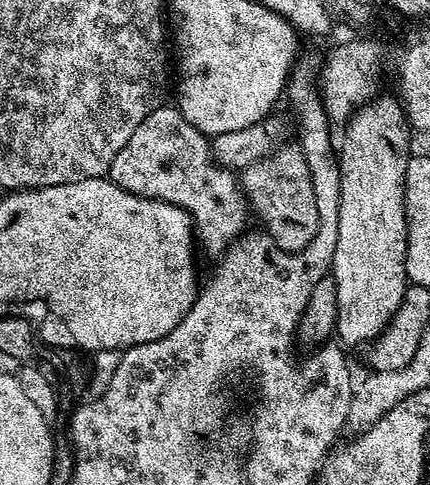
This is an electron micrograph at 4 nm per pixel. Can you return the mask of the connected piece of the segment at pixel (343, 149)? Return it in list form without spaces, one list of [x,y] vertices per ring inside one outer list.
[[[377,95],[351,115],[344,129],[346,138],[342,145],[340,141],[340,235],[336,239],[332,274],[338,304],[336,337],[343,346],[349,347],[365,346],[379,337],[406,297],[406,172],[412,156],[412,126],[397,96]]]

